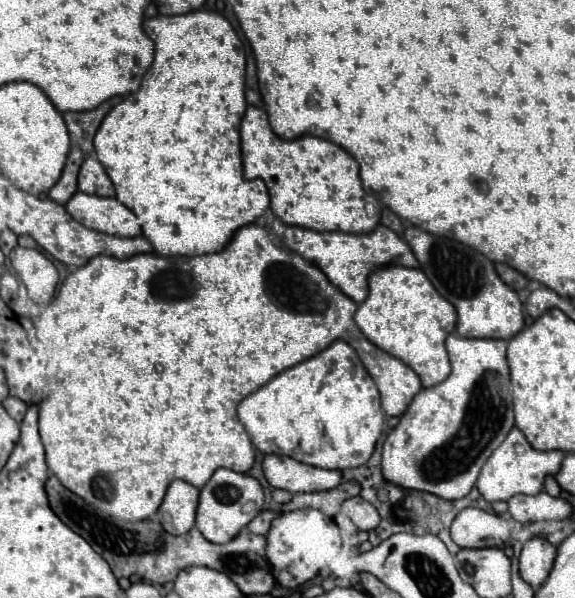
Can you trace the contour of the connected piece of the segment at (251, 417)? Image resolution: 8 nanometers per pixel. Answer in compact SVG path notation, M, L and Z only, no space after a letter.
M337 340L317 356L299 362L281 374L277 374L273 380L269 380L265 386L249 394L239 406L237 414L241 424L251 436L251 442L257 450L263 454L283 454L291 456L303 464L317 466L317 468L329 468L329 470L345 470L365 464L375 444L383 432L383 412L379 404L379 390L371 376L361 366L355 350L343 342Z

